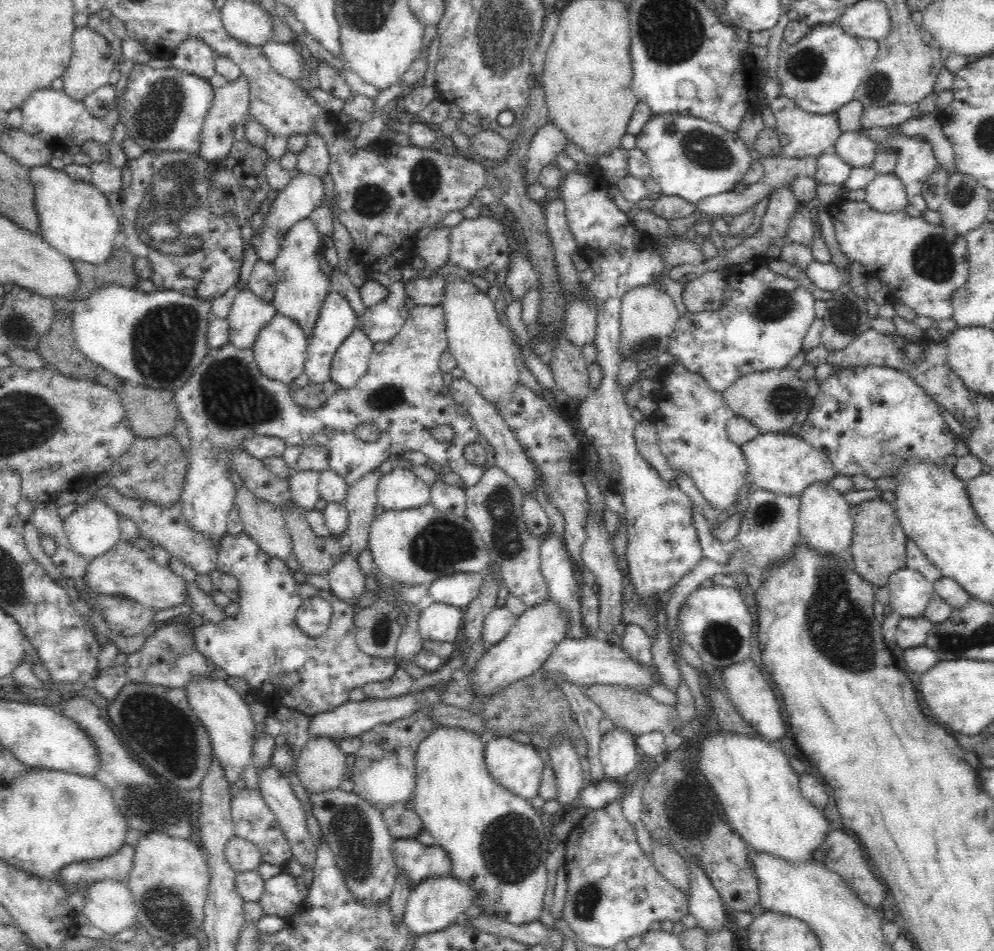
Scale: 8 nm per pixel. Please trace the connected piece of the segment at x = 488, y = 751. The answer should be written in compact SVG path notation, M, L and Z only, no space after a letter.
M494 736L485 742L486 766L492 779L510 793L530 800L539 796L539 789L545 766L545 755L532 745L518 743L508 736Z

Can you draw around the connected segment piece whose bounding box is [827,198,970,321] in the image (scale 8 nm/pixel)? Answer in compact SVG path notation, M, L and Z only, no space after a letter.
M843 198L829 204L827 212L831 216L840 250L847 258L862 262L868 272L872 272L880 282L886 284L893 299L908 305L918 317L936 321L952 318L951 299L954 292L964 286L970 272L964 235L948 230L943 224L930 224L922 217L912 217L904 209L891 213L874 210L866 201Z

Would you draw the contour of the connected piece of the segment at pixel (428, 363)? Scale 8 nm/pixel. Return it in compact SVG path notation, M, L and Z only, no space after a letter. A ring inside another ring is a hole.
M410 304L409 316L404 324L404 327L390 340L389 342L374 342L373 343L373 352L371 354L370 363L368 371L366 375L359 380L354 388L350 388L350 390L340 390L338 389L335 392L335 395L332 395L321 407L315 409L307 409L306 407L298 405L293 401L291 397L289 385L284 384L283 382L274 381L272 378L267 378L258 367L258 364L255 360L255 354L253 348L240 349L236 346L232 346L230 343L224 344L222 348L212 348L207 352L207 356L204 358L204 361L198 369L192 374L192 378L188 380L188 383L184 384L180 390L176 390L174 392L174 400L177 404L177 411L183 418L185 422L186 429L188 429L188 435L190 435L189 448L187 449L187 457L188 457L188 466L185 476L184 486L181 488L181 496L180 499L182 501L182 513L186 515L186 521L194 527L194 531L198 531L202 533L202 535L208 537L208 539L212 539L212 545L215 546L216 543L219 543L221 536L227 532L227 516L230 512L230 509L234 506L234 498L236 494L236 487L234 483L232 483L231 474L232 469L230 469L230 465L222 459L222 454L224 452L232 452L232 450L243 450L242 444L251 437L275 437L280 438L283 442L286 442L287 447L300 445L303 447L306 446L314 446L314 445L322 445L329 450L329 468L334 472L338 473L349 486L352 486L361 476L368 474L371 470L374 470L376 467L381 465L383 460L386 460L389 456L392 455L402 455L404 452L408 451L417 451L424 453L429 460L434 463L442 464L442 466L446 466L449 472L456 473L456 476L461 478L463 484L466 487L474 486L481 478L481 476L486 472L489 468L493 466L497 466L495 463L495 449L491 447L490 442L478 431L476 423L472 418L472 415L461 405L458 404L453 396L450 394L449 386L445 386L443 382L443 371L439 366L439 360L441 354L448 348L449 339L447 336L447 325L446 325L446 312L442 306L423 306L423 305L414 305ZM357 424L376 424L378 428L380 428L380 438L376 440L376 442L363 442L362 440L358 440L354 434L354 427ZM444 425L452 428L452 440L448 440L448 442L439 442L432 437L431 431L434 427ZM470 442L480 442L487 451L486 454L488 458L486 458L486 463L482 464L482 466L474 466L467 462L467 460L463 457L464 446L466 444L470 444Z

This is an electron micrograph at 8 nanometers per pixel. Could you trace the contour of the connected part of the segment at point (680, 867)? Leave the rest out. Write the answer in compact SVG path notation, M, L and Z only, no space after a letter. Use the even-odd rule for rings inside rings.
M653 842L655 869L674 888L683 892L685 896L690 896L690 867L680 857L666 845L658 845Z

